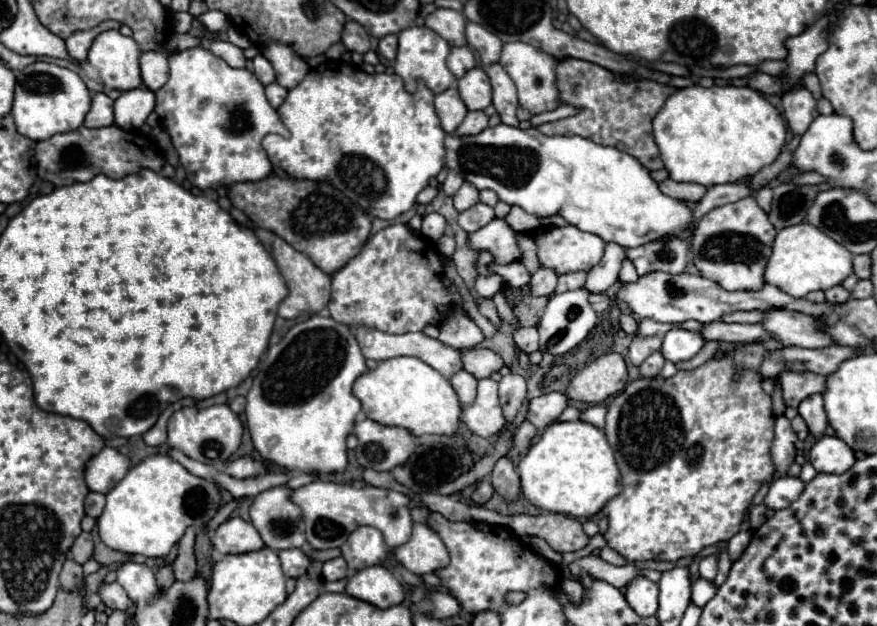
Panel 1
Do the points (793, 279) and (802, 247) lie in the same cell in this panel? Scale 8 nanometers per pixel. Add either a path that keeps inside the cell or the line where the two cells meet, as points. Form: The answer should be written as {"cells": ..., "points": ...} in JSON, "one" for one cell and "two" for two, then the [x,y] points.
{"cells":"one","points":[[796,263]]}

